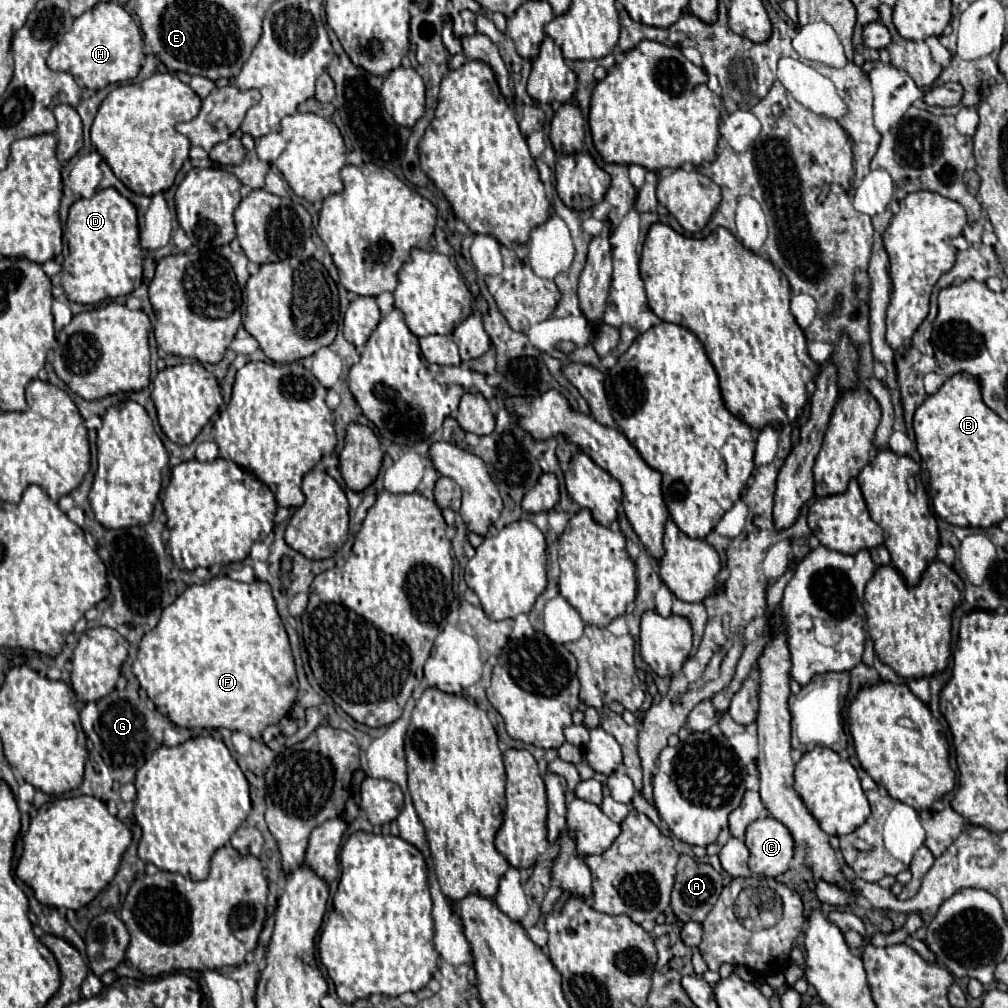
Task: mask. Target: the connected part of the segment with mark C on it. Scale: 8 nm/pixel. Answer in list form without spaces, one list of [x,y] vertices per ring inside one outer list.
[[[763,817],[747,827],[745,845],[751,851],[749,869],[755,875],[781,875],[793,859],[793,837],[789,829],[773,817]]]

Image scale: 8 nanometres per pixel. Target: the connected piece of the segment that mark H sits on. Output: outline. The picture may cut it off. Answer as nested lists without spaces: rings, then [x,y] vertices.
[[[99,1],[93,9],[85,11],[73,21],[63,41],[51,49],[47,65],[53,71],[71,73],[87,89],[103,89],[111,83],[135,79],[145,61],[143,35],[133,17],[117,1]]]

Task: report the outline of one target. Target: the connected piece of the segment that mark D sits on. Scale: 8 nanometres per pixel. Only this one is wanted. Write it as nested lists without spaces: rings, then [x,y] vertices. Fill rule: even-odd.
[[[113,187],[97,191],[91,199],[79,199],[69,209],[67,219],[69,255],[63,261],[61,285],[69,301],[95,305],[107,297],[129,295],[135,291],[135,281],[141,281],[143,249],[139,245],[137,211]]]

